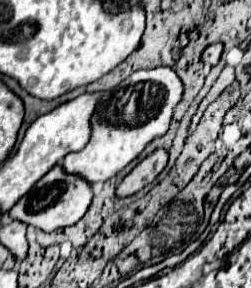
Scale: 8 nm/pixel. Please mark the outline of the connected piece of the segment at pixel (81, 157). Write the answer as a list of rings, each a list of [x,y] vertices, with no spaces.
[[[169,67],[141,69],[131,73],[113,89],[105,91],[91,117],[91,137],[85,149],[69,153],[61,167],[69,175],[81,175],[83,181],[95,185],[107,181],[131,163],[155,137],[161,137],[171,121],[175,105],[181,101],[183,83]]]

